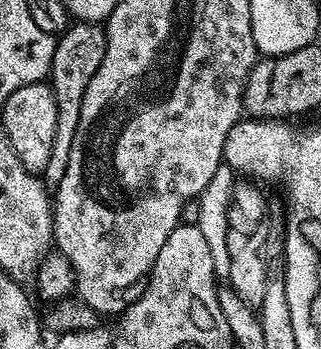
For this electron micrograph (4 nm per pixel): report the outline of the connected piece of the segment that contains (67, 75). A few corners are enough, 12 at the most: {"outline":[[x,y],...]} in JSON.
{"outline":[[73,22],[57,36],[48,74],[57,121],[55,186],[67,174],[83,94],[107,46],[97,22]]}

